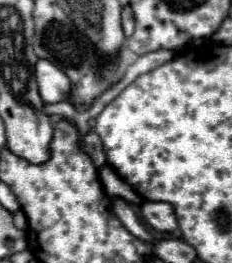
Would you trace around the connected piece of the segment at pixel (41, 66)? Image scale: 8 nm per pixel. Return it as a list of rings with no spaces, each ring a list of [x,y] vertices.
[[[39,59],[35,65],[35,77],[39,85],[39,95],[45,103],[59,103],[69,99],[71,81],[51,61]]]

